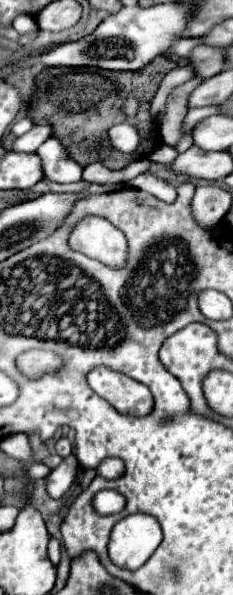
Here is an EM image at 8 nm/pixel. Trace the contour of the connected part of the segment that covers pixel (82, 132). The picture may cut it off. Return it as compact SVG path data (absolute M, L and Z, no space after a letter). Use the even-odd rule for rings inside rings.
M157 56L153 62L149 62L143 70L137 72L113 72L113 70L97 70L97 68L67 68L67 66L55 66L45 68L37 80L35 90L29 100L29 118L35 124L51 124L53 136L63 142L63 146L69 150L71 158L79 162L81 166L87 166L91 162L97 162L99 156L85 146L103 134L119 122L127 122L129 118L151 118L149 106L151 100L159 88L159 82L163 76L173 70L177 62ZM123 94L123 98L121 98ZM127 98L139 100L139 112L135 116L121 114L121 102ZM107 100L107 106L105 106ZM77 142L81 146L77 146Z

